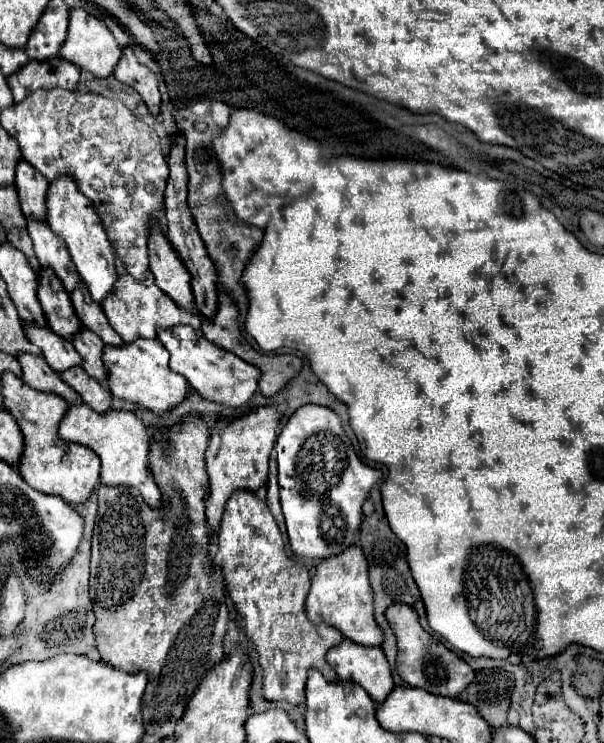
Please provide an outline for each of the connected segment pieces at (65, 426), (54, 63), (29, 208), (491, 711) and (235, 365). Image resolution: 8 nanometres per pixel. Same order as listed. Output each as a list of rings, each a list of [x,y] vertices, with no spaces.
[[[85,402],[81,406],[69,406],[61,424],[59,436],[67,442],[77,442],[91,448],[101,460],[101,484],[109,486],[135,486],[141,490],[149,506],[161,506],[161,492],[149,470],[149,436],[143,422],[127,410],[107,410],[103,414],[89,408]]]
[[[61,56],[51,58],[51,62],[29,60],[13,78],[7,78],[15,102],[21,102],[29,92],[39,88],[69,88],[75,90],[79,82],[79,68],[65,62]]]
[[[21,158],[21,162],[17,164],[17,172],[15,172],[15,186],[19,192],[19,202],[21,202],[23,214],[45,220],[45,214],[47,214],[45,196],[47,196],[47,188],[49,188],[47,178],[37,168],[29,166],[29,162],[25,162]]]
[[[483,668],[475,674],[475,680],[459,694],[459,700],[473,704],[479,714],[491,726],[507,724],[507,708],[511,702],[511,692],[515,686],[515,676],[507,668]]]
[[[181,324],[173,326],[171,330],[157,330],[157,338],[171,352],[171,368],[177,374],[185,376],[191,388],[203,398],[237,408],[257,392],[261,372],[245,360],[237,358],[237,354],[213,346],[213,342],[209,342],[205,336],[197,336],[191,326]]]

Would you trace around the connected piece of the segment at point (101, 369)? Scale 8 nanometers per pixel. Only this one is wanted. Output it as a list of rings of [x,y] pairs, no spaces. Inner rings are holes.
[[[81,328],[73,338],[71,338],[75,350],[79,352],[79,356],[83,358],[81,362],[81,368],[97,378],[97,380],[105,380],[107,378],[107,370],[105,370],[105,364],[101,360],[101,354],[103,354],[103,342],[97,334],[93,334],[89,328]]]

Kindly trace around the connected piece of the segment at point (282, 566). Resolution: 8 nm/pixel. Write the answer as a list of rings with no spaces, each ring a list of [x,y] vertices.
[[[233,492],[227,500],[217,540],[219,548],[213,562],[221,566],[227,592],[239,614],[237,620],[241,628],[245,626],[247,636],[259,652],[259,664],[265,674],[263,696],[269,702],[303,702],[309,668],[317,668],[325,680],[337,678],[325,654],[343,640],[335,626],[327,622],[315,624],[305,614],[305,598],[311,586],[307,566],[287,556],[277,522],[267,502],[255,492]]]

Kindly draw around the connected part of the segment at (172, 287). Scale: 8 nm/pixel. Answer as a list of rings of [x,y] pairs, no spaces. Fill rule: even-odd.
[[[153,222],[153,234],[149,234],[149,270],[155,276],[155,284],[169,294],[177,306],[193,310],[193,292],[191,276],[185,270],[181,258],[173,250],[159,222]]]

